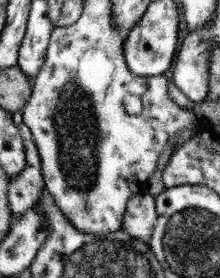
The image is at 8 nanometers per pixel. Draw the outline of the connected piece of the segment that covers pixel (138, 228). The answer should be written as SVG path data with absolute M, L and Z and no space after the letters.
M145 191L129 199L121 227L132 237L141 239L149 245L148 241L157 218L156 197Z

